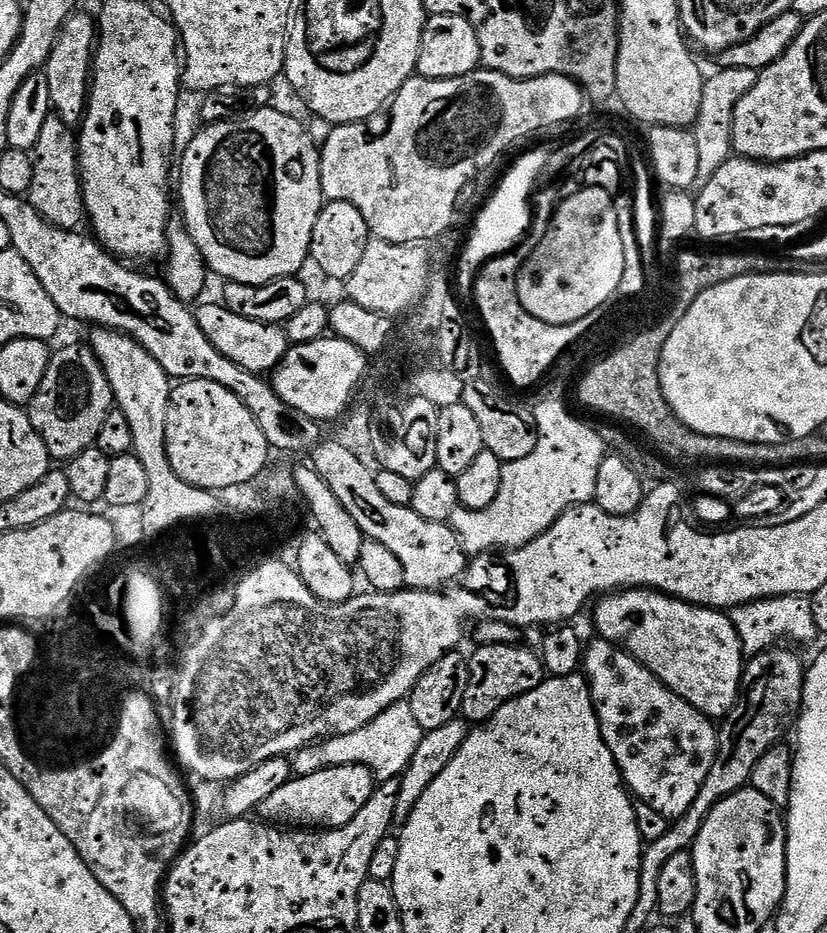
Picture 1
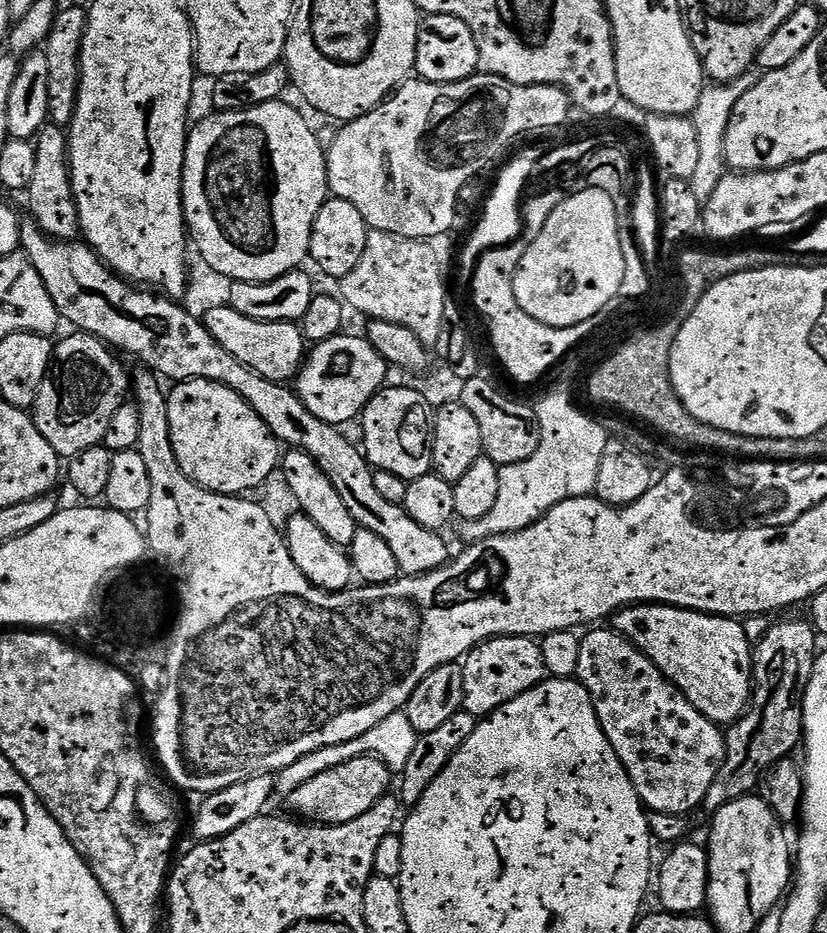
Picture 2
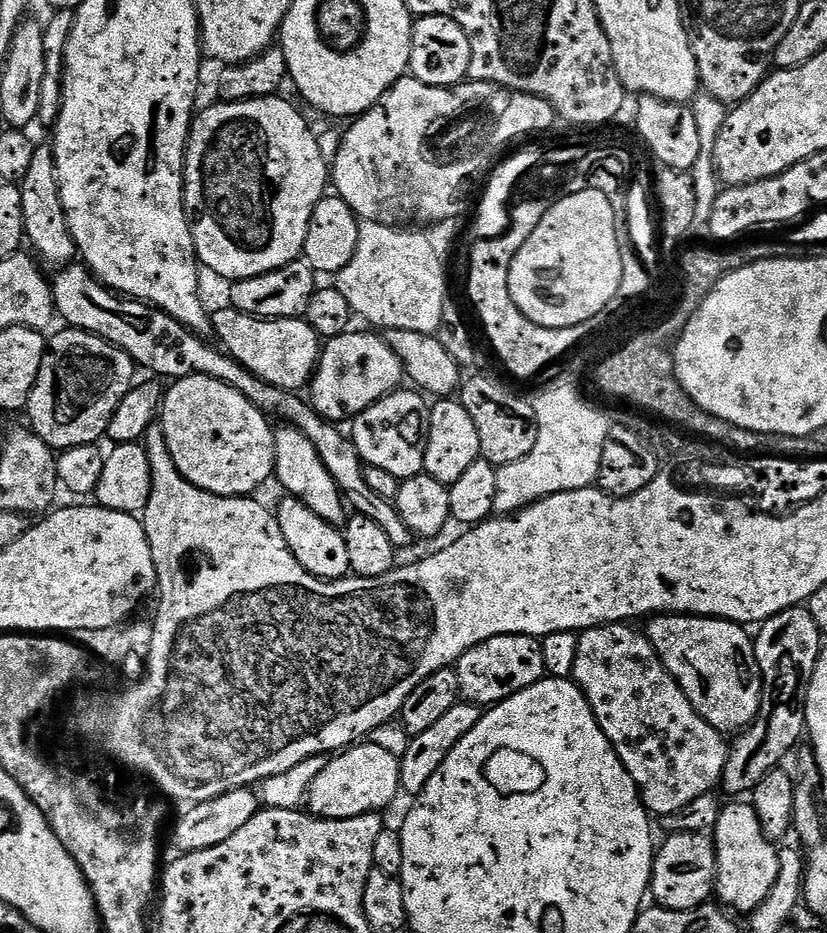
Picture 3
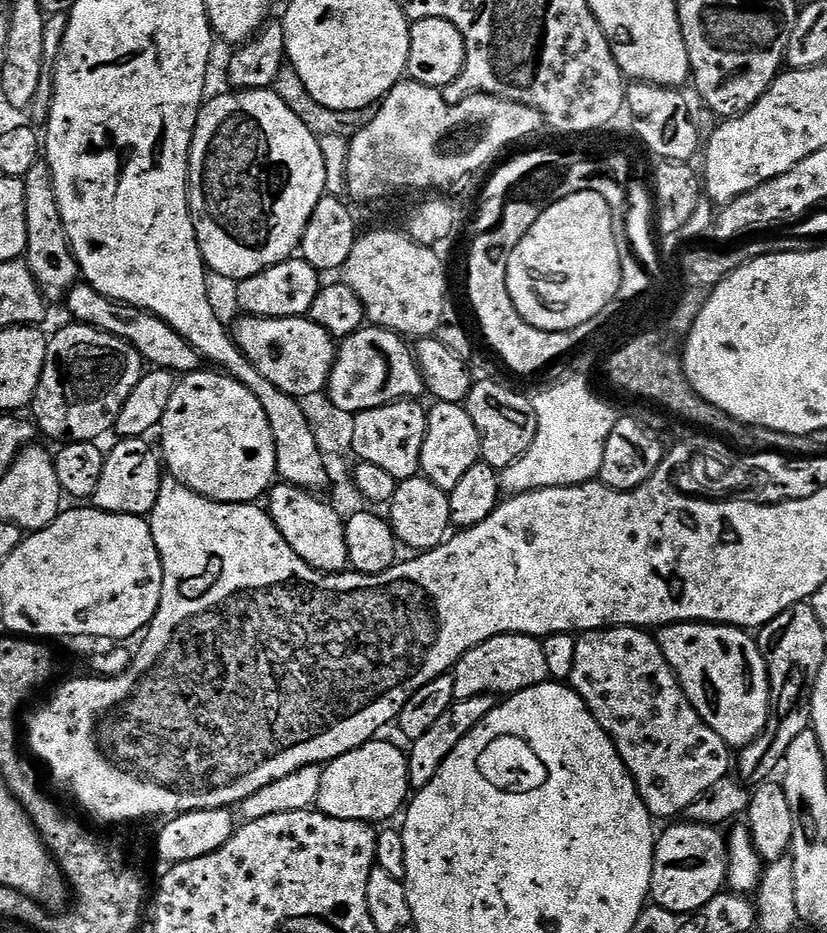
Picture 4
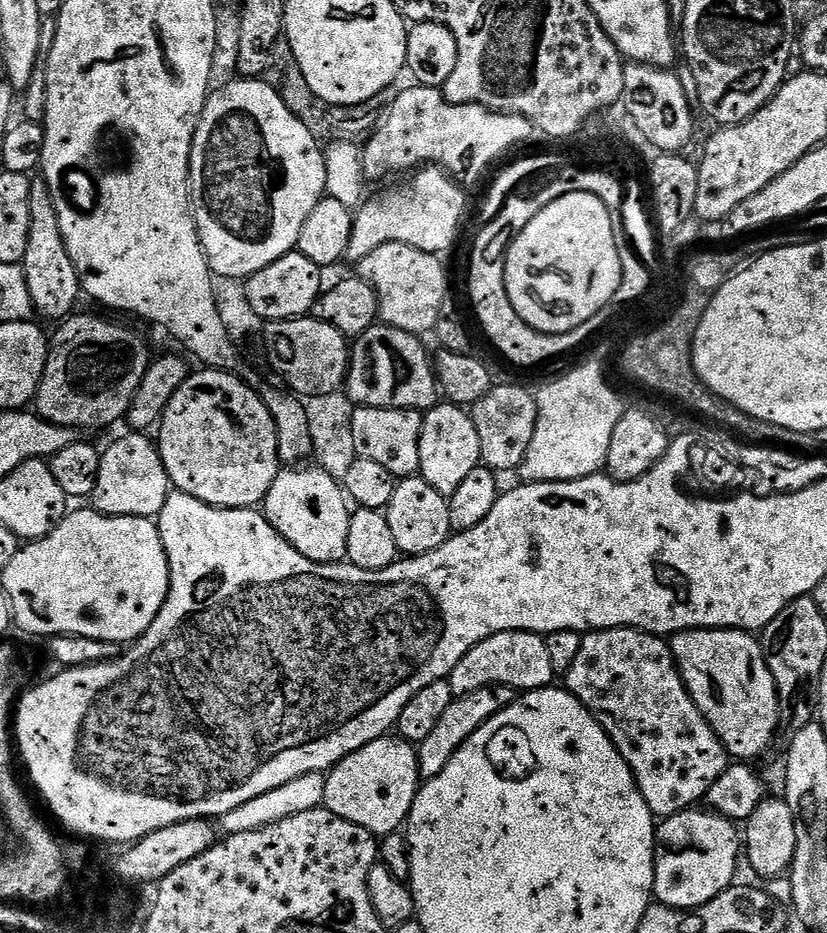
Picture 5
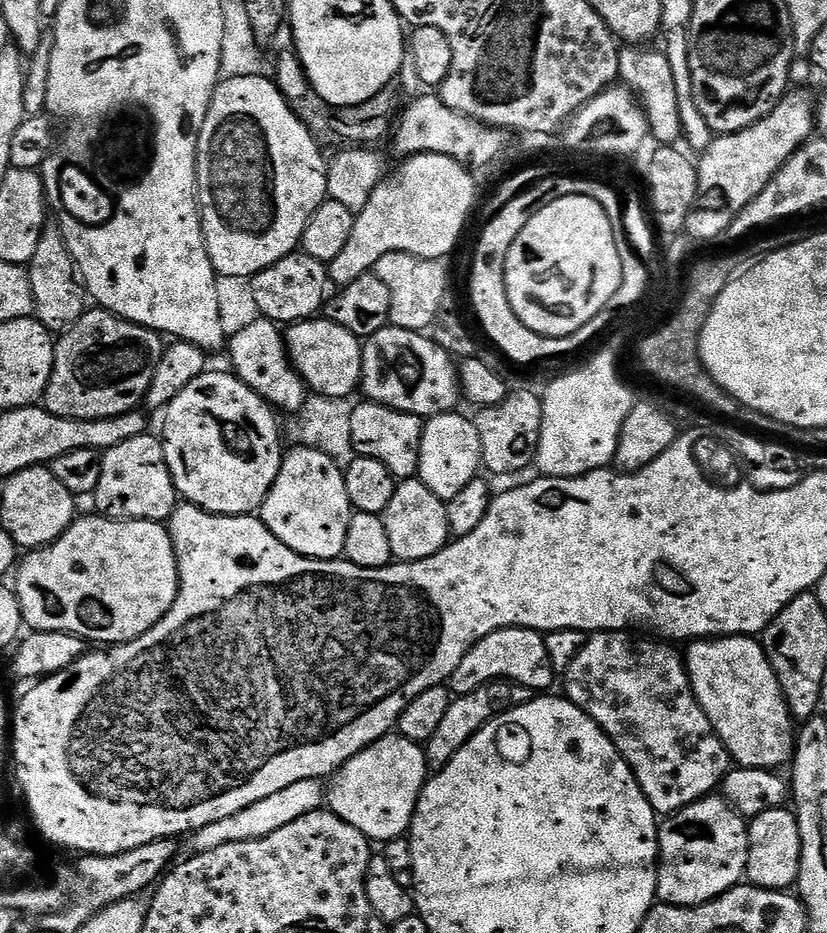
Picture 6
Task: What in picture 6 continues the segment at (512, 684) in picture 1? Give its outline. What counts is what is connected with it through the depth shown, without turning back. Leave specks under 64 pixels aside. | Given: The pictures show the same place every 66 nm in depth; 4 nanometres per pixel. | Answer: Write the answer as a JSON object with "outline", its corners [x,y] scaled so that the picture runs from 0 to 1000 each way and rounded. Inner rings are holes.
{"outline":[[[608,673],[579,686],[562,701],[554,718],[549,718],[544,737],[551,746],[562,746],[597,729],[620,729],[644,740],[663,740],[674,725],[665,714],[665,701],[660,701],[660,688],[654,678],[643,673]]]}

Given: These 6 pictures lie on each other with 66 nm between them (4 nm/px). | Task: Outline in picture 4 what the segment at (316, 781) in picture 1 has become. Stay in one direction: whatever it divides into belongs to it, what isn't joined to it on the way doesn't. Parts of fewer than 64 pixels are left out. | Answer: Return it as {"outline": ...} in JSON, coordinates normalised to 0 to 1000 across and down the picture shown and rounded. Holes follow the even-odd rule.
{"outline":[[[466,791],[446,793],[391,820],[389,842],[385,842],[381,865],[399,877],[469,881],[490,865],[496,853],[493,812],[490,803]]]}

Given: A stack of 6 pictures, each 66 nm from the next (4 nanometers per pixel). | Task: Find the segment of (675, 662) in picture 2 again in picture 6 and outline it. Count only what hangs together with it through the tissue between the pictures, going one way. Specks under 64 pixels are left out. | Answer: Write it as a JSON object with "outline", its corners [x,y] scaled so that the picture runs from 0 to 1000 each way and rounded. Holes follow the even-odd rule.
{"outline":[[[867,682],[838,686],[831,695],[832,699],[826,700],[826,705],[834,735],[849,761],[854,761],[854,770],[859,770],[868,791],[878,800],[881,811],[897,823],[947,824],[947,819],[949,822],[956,816],[958,807],[963,804],[964,781],[938,719],[924,700],[923,689],[908,682]]]}

